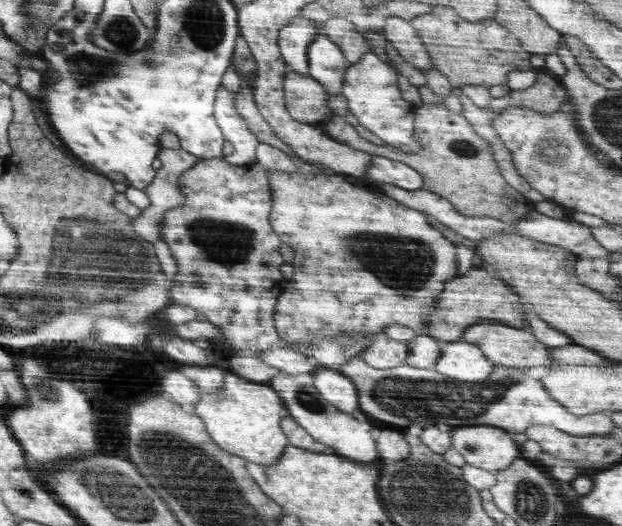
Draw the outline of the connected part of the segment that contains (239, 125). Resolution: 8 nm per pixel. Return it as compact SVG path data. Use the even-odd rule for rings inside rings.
M221 87L217 93L214 115L217 117L222 134L229 143L232 143L233 153L224 157L226 161L235 165L255 162L261 140L250 130L250 127L247 127L244 117L239 115L236 93Z

